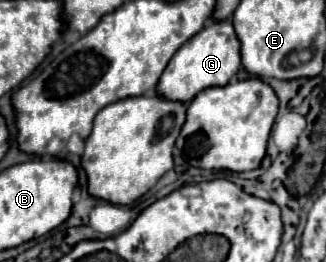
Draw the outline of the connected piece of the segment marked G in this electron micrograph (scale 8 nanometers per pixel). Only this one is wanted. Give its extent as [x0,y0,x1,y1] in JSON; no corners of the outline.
[157,20,241,102]

